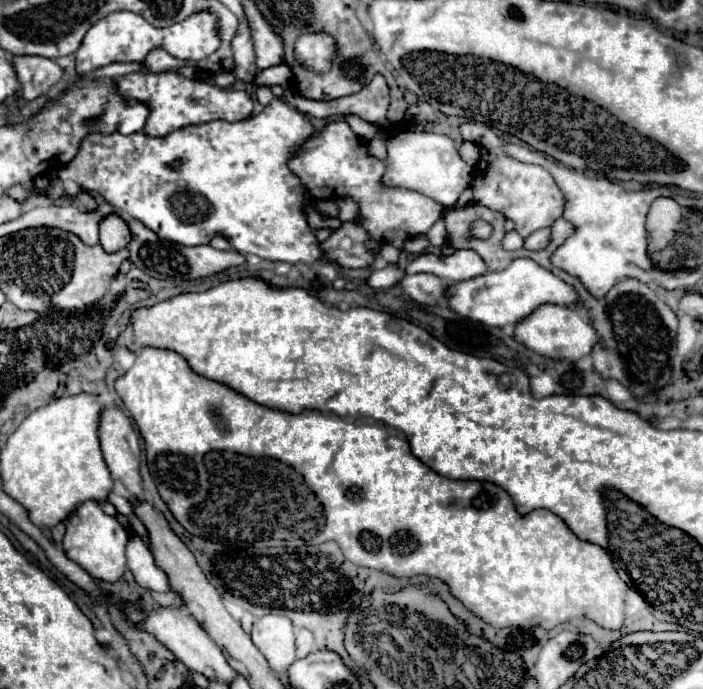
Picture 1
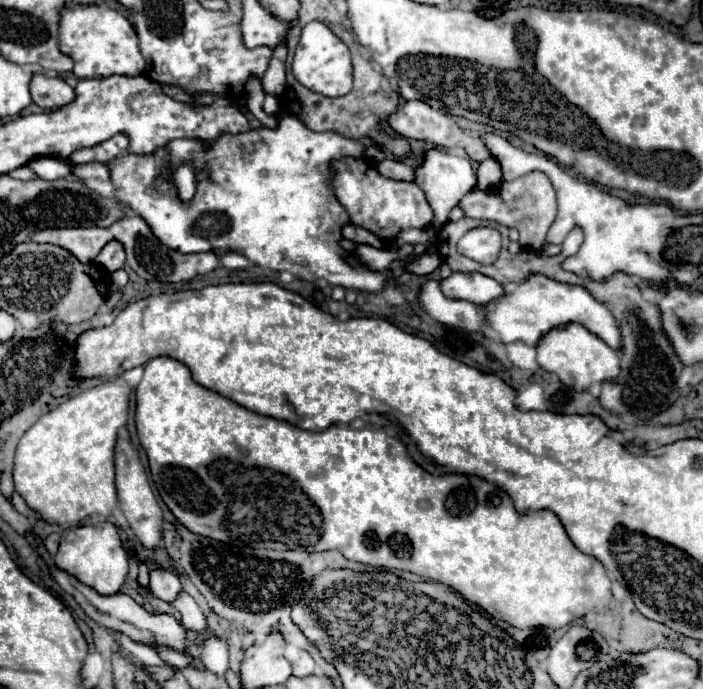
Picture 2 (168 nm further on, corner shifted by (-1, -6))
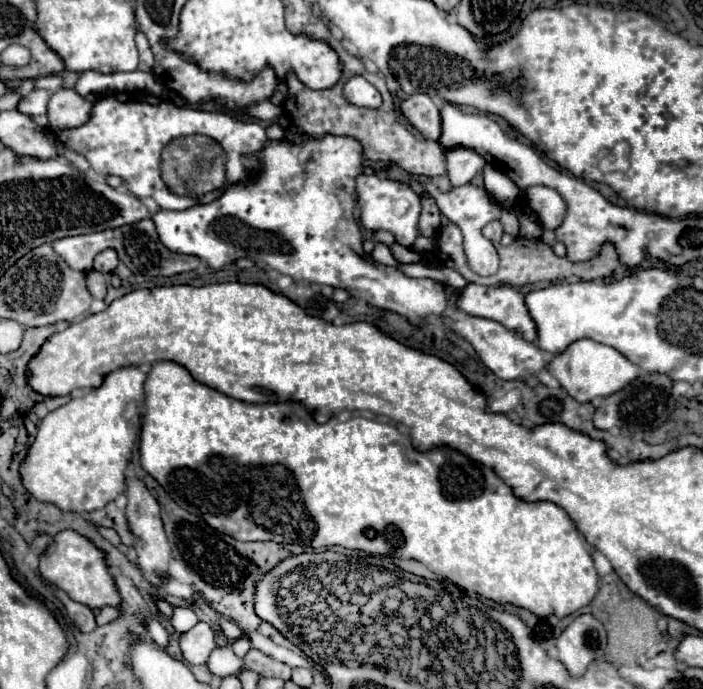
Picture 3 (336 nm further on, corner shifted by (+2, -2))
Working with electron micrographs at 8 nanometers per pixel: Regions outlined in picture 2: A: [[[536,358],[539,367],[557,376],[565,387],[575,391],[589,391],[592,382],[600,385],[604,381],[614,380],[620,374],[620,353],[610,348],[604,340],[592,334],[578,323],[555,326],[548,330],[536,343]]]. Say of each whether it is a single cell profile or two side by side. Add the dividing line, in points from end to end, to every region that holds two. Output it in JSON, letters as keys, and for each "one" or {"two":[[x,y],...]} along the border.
{"A":"one"}

